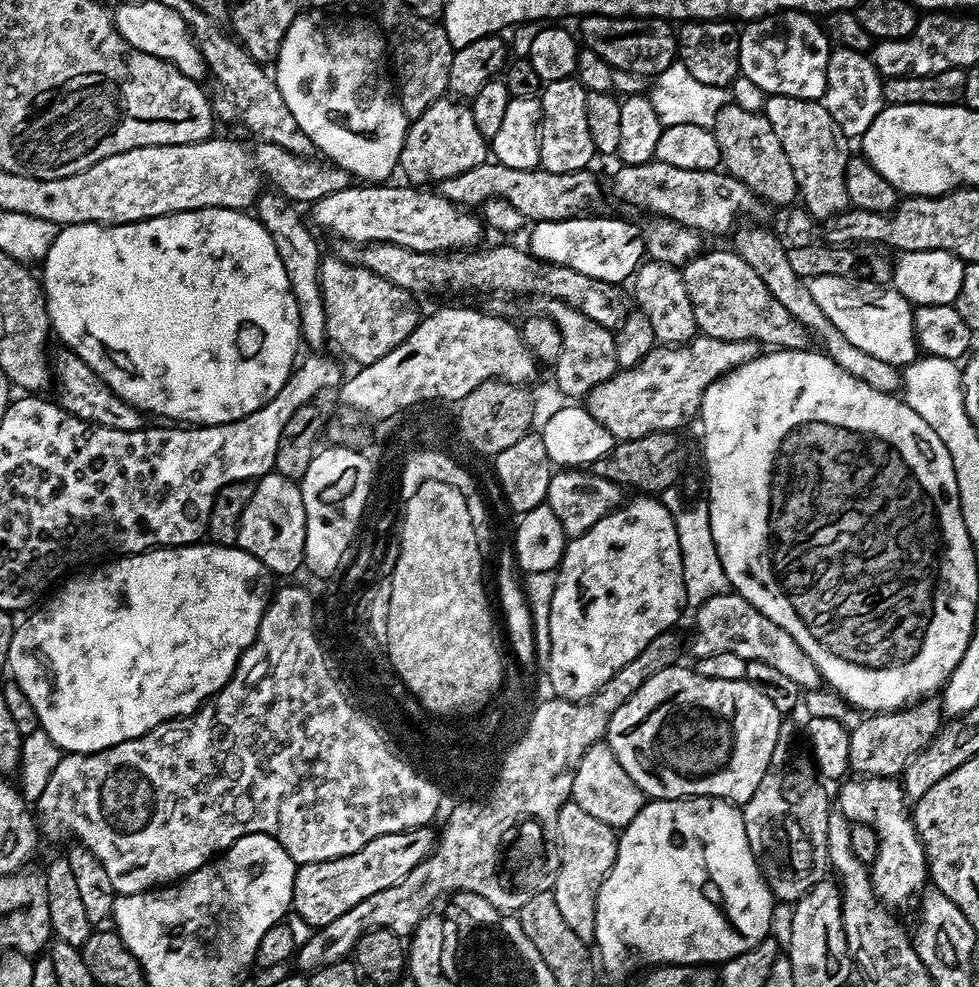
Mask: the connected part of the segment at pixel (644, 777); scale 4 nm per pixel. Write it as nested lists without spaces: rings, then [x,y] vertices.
[[[680,667],[659,670],[614,710],[606,742],[614,750],[614,758],[622,762],[622,770],[638,782],[645,797],[675,802],[690,796],[713,796],[742,806],[754,798],[754,790],[758,790],[758,782],[762,782],[762,774],[770,766],[774,746],[781,740],[782,713],[770,703],[770,698],[754,690],[748,680],[726,682],[723,678],[702,678],[695,667]]]

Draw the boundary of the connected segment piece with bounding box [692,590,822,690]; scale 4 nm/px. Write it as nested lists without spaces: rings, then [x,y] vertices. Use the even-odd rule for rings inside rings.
[[[729,590],[721,596],[710,598],[704,604],[695,609],[696,629],[692,632],[692,652],[693,657],[709,656],[710,654],[738,654],[738,658],[743,660],[757,660],[766,662],[766,666],[774,666],[774,670],[779,670],[786,674],[786,678],[793,680],[801,690],[821,687],[822,681],[820,671],[806,658],[806,650],[778,626],[778,622],[770,622],[766,614],[762,614],[750,602],[746,602],[741,596]]]

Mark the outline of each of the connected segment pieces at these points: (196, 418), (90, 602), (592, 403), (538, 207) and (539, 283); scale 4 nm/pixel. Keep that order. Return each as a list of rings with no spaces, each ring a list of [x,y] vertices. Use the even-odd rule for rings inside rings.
[[[199,208],[198,210],[186,210],[185,212],[166,214],[158,218],[146,218],[145,220],[130,222],[129,224],[70,224],[61,227],[59,231],[57,231],[54,242],[50,246],[50,250],[44,255],[42,267],[44,267],[44,276],[42,272],[44,301],[46,302],[46,310],[48,311],[48,322],[55,339],[57,336],[57,338],[64,343],[61,345],[63,345],[67,351],[73,352],[76,356],[80,356],[82,362],[86,362],[86,366],[90,366],[90,370],[94,370],[94,374],[101,376],[106,382],[106,386],[110,386],[110,390],[114,390],[114,394],[118,394],[118,398],[130,402],[130,406],[134,406],[138,411],[147,414],[149,417],[165,416],[165,418],[168,419],[165,421],[179,422],[184,426],[225,424],[226,422],[241,420],[242,418],[246,418],[246,414],[254,414],[254,410],[266,406],[266,402],[270,402],[270,398],[274,398],[274,394],[278,394],[278,390],[282,390],[282,386],[287,384],[288,377],[292,374],[292,369],[295,368],[298,363],[296,351],[302,348],[298,302],[292,293],[290,281],[286,276],[286,269],[282,266],[282,260],[279,258],[278,252],[275,249],[271,234],[265,230],[255,215],[249,214],[247,211],[239,208]]]
[[[197,542],[149,548],[147,552],[120,554],[101,564],[104,564],[101,568],[92,568],[81,576],[69,575],[39,607],[23,617],[25,620],[21,624],[19,621],[15,625],[10,638],[7,671],[22,690],[22,694],[30,698],[34,714],[38,714],[39,731],[45,732],[64,754],[101,752],[127,740],[138,738],[160,724],[165,724],[167,720],[178,720],[181,716],[190,716],[196,712],[207,700],[216,696],[218,690],[222,690],[222,686],[226,686],[226,682],[230,682],[230,678],[236,673],[240,656],[254,642],[258,626],[262,622],[262,614],[268,609],[269,599],[274,592],[274,576],[267,566],[258,562],[254,554],[227,544]]]
[[[697,334],[688,341],[686,346],[657,346],[638,362],[633,368],[621,368],[586,397],[588,412],[606,430],[610,430],[613,441],[633,440],[655,432],[671,432],[680,430],[688,419],[695,417],[700,411],[700,403],[704,391],[715,382],[719,376],[724,376],[730,369],[737,368],[747,360],[761,355],[761,345],[754,340],[719,340],[703,334]]]
[[[485,162],[474,166],[474,170],[462,170],[462,174],[441,180],[438,191],[450,202],[468,210],[484,205],[495,196],[506,198],[506,202],[510,202],[514,210],[522,210],[525,221],[528,222],[582,216],[591,213],[595,209],[592,207],[600,200],[600,184],[592,170],[554,174],[541,167],[514,170],[514,166],[502,166],[495,162]]]
[[[337,239],[335,243],[336,258],[372,270],[379,277],[386,278],[387,282],[405,288],[410,294],[449,288],[452,292],[505,292],[508,296],[548,296],[552,300],[569,304],[574,310],[586,314],[586,318],[594,318],[598,326],[613,330],[619,328],[630,311],[629,293],[621,285],[602,282],[598,278],[586,278],[586,274],[578,274],[578,270],[570,270],[561,264],[547,264],[544,260],[536,259],[523,247],[515,248],[512,242],[504,242],[508,244],[500,244],[497,248],[484,248],[481,252],[460,250],[455,254],[415,252],[388,240],[373,244],[354,244],[351,240]]]

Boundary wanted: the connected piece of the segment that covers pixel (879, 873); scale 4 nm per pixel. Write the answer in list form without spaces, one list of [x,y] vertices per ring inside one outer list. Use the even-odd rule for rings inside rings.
[[[865,776],[863,778],[848,778],[839,785],[840,793],[835,793],[834,800],[838,803],[838,811],[853,824],[865,824],[872,827],[878,838],[876,860],[870,865],[872,873],[872,885],[876,891],[876,897],[889,909],[897,910],[903,904],[908,904],[917,894],[923,893],[929,883],[928,860],[924,856],[924,847],[920,841],[920,835],[916,833],[916,823],[912,820],[909,801],[906,799],[904,788],[899,779],[891,776]]]

